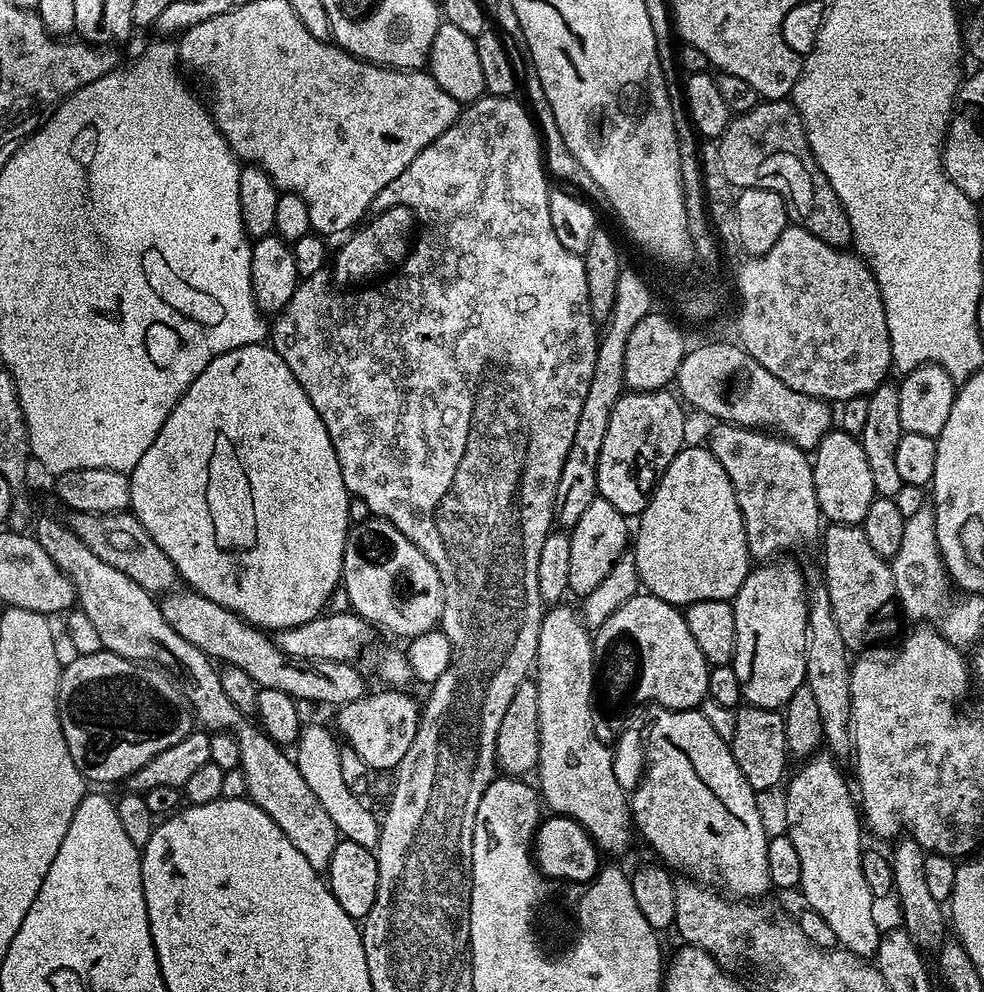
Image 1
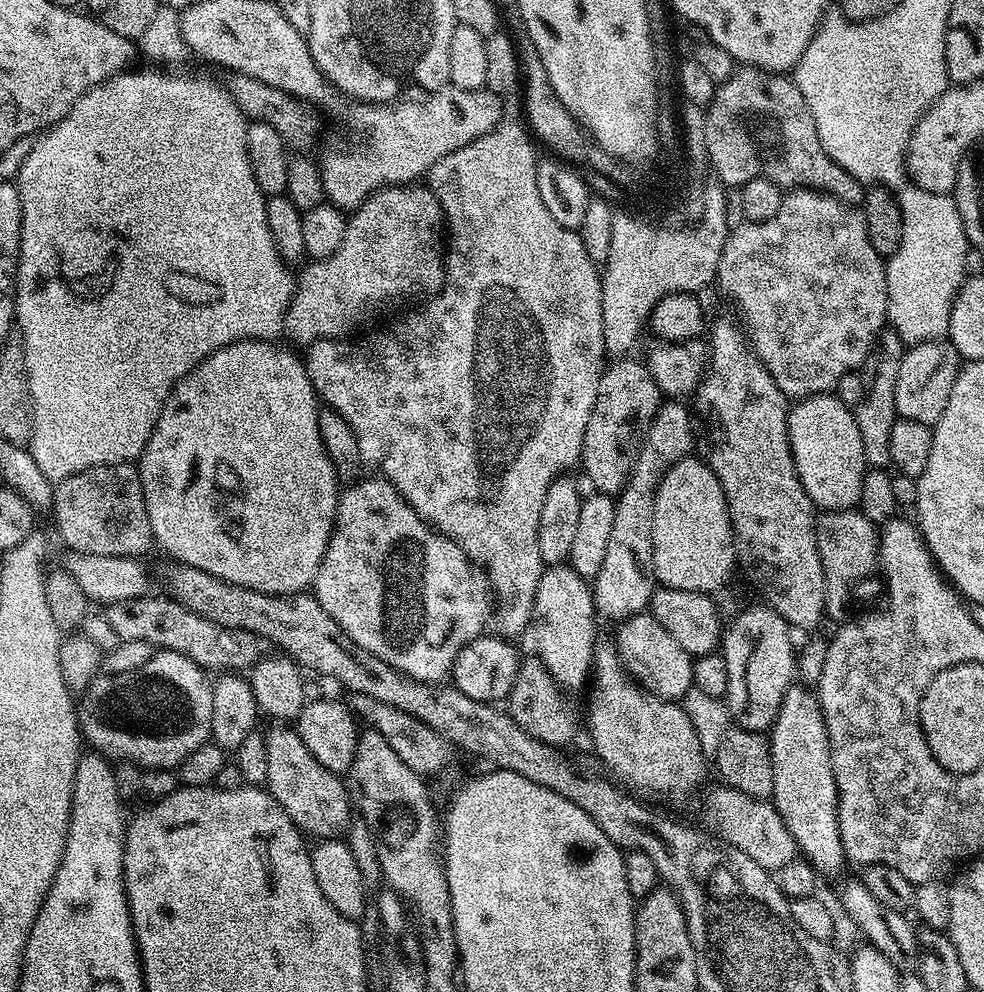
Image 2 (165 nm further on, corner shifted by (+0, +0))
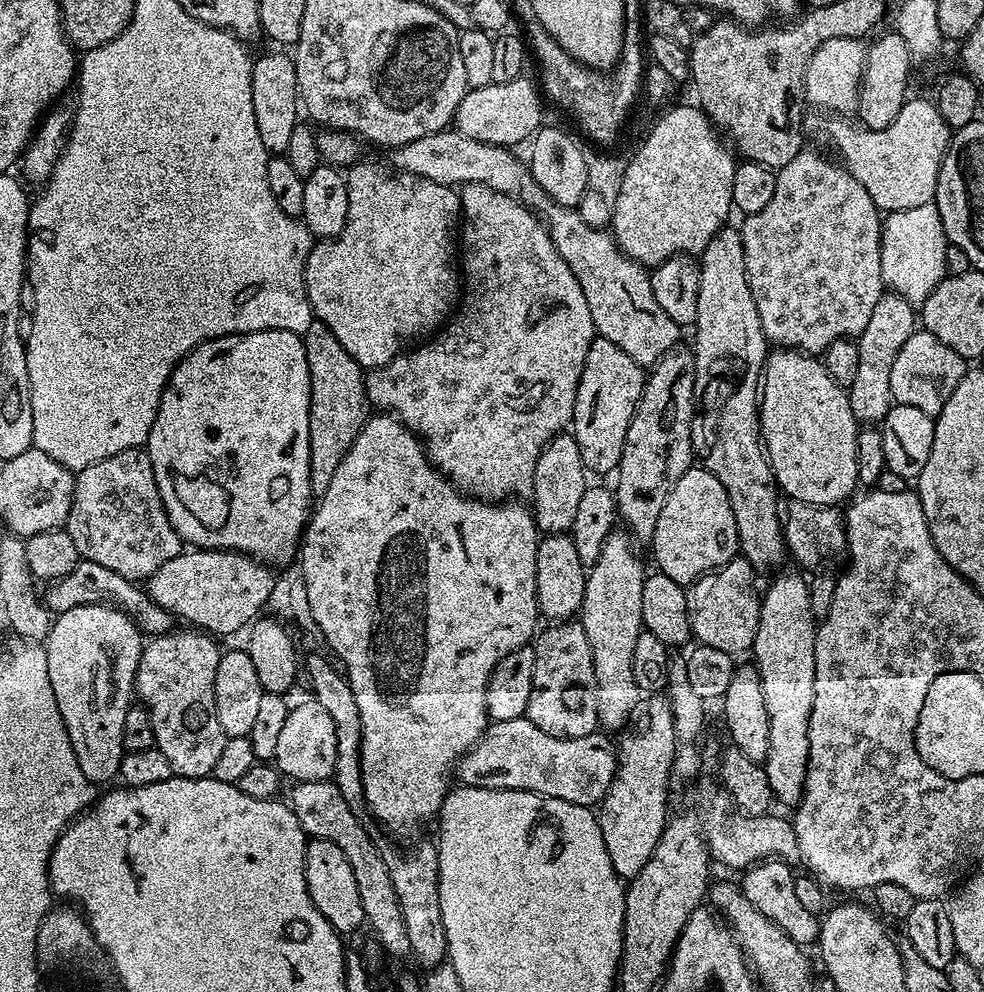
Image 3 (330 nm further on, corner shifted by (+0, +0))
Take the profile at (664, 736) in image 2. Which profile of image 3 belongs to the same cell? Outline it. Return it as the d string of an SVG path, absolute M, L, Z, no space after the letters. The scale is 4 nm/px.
M613 530L608 535L607 542L602 546L602 554L598 554L598 562L594 562L590 566L590 571L587 573L584 581L584 607L580 609L578 613L579 623L584 625L584 633L586 638L590 642L590 654L594 658L594 674L596 675L596 693L598 694L598 718L600 719L599 727L604 730L612 730L608 728L620 728L623 729L628 719L632 716L632 711L636 708L636 703L642 699L642 693L638 685L634 682L634 670L632 669L632 655L634 654L634 642L638 642L640 633L643 629L644 623L642 622L642 586L644 585L644 577L646 575L646 569L640 565L640 560L636 557L634 549L628 545L630 536L627 531Z

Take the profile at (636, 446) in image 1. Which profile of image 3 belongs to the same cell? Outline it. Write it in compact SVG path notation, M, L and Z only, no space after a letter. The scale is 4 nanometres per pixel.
M597 338L586 350L586 362L582 366L582 378L578 382L578 394L574 402L574 414L570 435L578 442L582 462L589 473L615 473L620 466L622 450L626 442L626 430L636 413L646 379L645 369L626 354L618 350L614 342Z

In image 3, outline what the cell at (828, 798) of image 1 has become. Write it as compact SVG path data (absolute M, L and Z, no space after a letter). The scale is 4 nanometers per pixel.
M796 572L776 577L768 589L763 589L757 636L750 649L751 655L756 655L754 667L760 671L770 726L770 750L763 766L766 778L770 778L773 797L789 806L799 804L804 795L810 758L810 710L814 706L816 665L814 642L818 627L818 621L812 616L809 581Z

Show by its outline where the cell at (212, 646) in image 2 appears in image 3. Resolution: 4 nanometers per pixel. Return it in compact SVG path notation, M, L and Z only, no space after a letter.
M80 559L74 566L74 570L70 570L70 574L66 574L61 580L51 581L45 588L48 589L45 592L43 589L42 600L52 614L74 610L78 606L108 604L120 612L125 612L140 627L145 637L164 636L174 628L172 613L162 610L158 602L151 600L147 591L137 581L122 578L122 574L114 574L114 570L100 565L99 562Z

